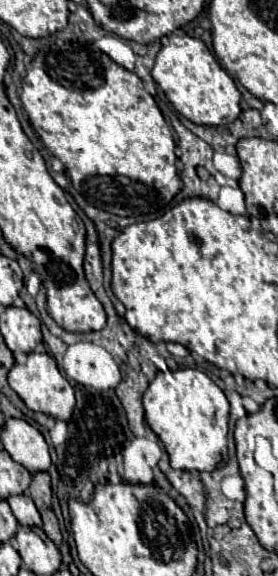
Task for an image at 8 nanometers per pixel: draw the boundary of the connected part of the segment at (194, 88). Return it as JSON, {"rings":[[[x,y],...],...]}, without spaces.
{"rings":[[[170,34],[168,46],[164,46],[156,56],[152,78],[164,90],[172,106],[194,124],[222,126],[234,122],[242,112],[242,94],[236,88],[236,82],[224,72],[224,68],[200,38],[192,38],[188,34]]]}

